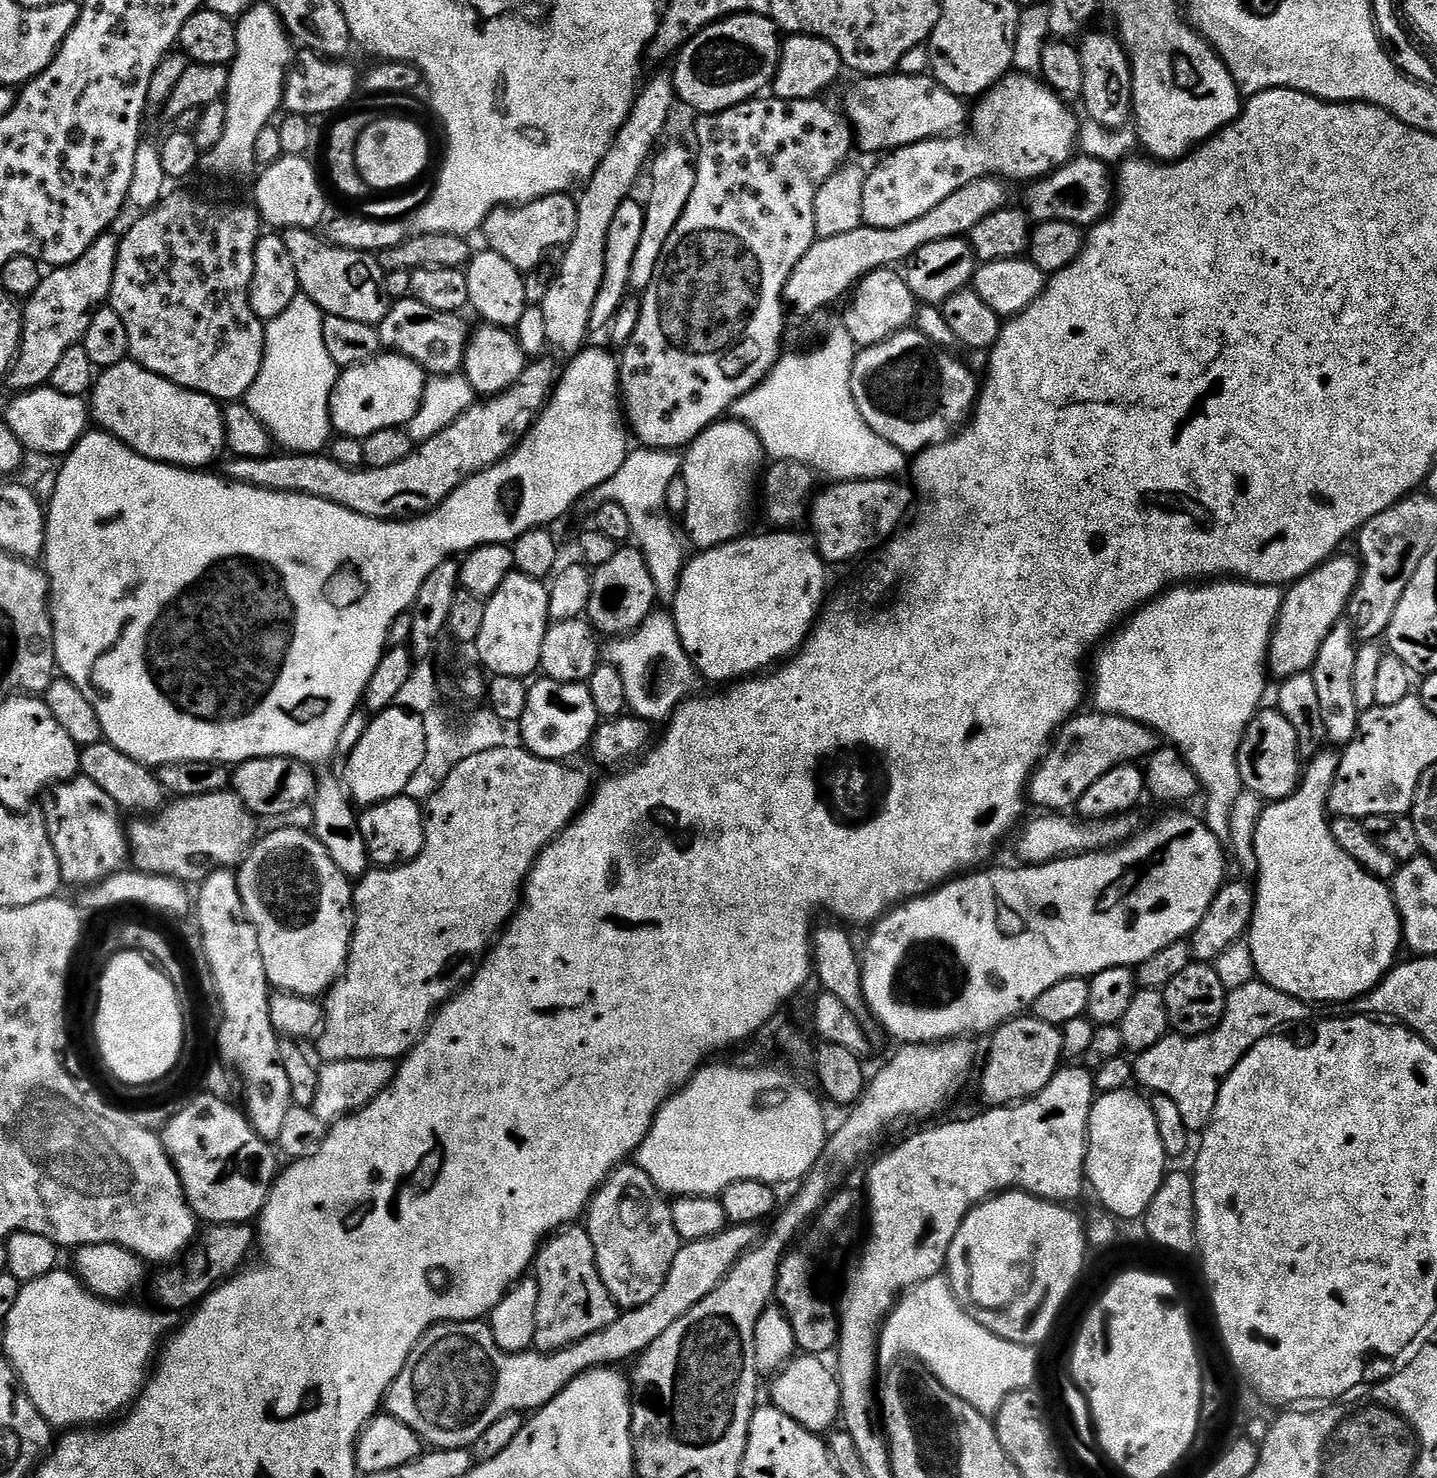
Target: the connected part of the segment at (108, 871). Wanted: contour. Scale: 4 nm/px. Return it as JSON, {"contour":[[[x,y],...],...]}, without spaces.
{"contour":[[[78,774],[73,780],[55,785],[51,796],[52,809],[47,809],[46,812],[48,833],[58,854],[60,879],[65,885],[97,884],[121,871],[129,863],[126,828],[123,823],[120,825],[121,813],[106,790],[101,790],[96,783],[90,782],[88,776]]]}

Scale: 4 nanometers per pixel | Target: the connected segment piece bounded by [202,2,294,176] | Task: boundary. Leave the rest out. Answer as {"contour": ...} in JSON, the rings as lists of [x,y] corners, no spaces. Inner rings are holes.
{"contour":[[[253,3],[239,17],[236,37],[236,58],[232,61],[228,74],[226,128],[222,130],[222,138],[218,138],[216,145],[210,149],[210,154],[202,160],[202,168],[212,176],[240,176],[254,168],[254,142],[258,139],[258,133],[267,124],[273,123],[284,103],[284,79],[288,77],[288,69],[294,60],[293,41],[284,21],[271,3]]]}

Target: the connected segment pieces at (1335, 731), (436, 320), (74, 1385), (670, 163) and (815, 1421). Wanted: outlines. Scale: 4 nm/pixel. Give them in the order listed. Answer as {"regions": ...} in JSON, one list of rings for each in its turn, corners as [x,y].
{"regions":[[[[1346,622],[1338,623],[1326,636],[1326,642],[1322,642],[1322,650],[1310,669],[1322,709],[1324,735],[1332,746],[1347,746],[1356,737],[1360,725],[1362,714],[1358,710],[1358,701],[1354,699],[1354,658],[1357,647],[1358,641],[1352,627]]],[[[411,298],[397,300],[378,325],[380,347],[410,358],[429,377],[457,375],[464,366],[464,351],[470,335],[469,325],[464,325],[460,319],[455,312],[430,310],[430,306],[422,306],[422,302]]],[[[57,1270],[42,1278],[34,1278],[34,1282],[23,1285],[15,1293],[16,1301],[4,1324],[2,1348],[3,1355],[19,1374],[30,1402],[34,1402],[36,1409],[56,1430],[100,1426],[115,1421],[121,1413],[131,1409],[148,1383],[166,1337],[178,1328],[175,1315],[164,1310],[147,1312],[144,1308],[128,1304],[132,1302],[113,1302],[96,1296],[71,1271],[68,1272]]],[[[663,145],[652,158],[648,170],[650,178],[650,192],[648,198],[644,200],[645,225],[642,230],[641,241],[638,242],[638,249],[634,254],[634,262],[631,263],[629,289],[636,291],[636,294],[643,293],[653,280],[654,266],[657,265],[661,256],[662,247],[666,244],[667,238],[677,225],[682,212],[686,208],[690,194],[694,190],[696,181],[696,167],[693,153],[680,145]]],[[[797,1355],[775,1373],[771,1381],[773,1382],[771,1403],[774,1407],[782,1410],[782,1414],[794,1418],[794,1422],[798,1422],[806,1430],[817,1434],[835,1429],[841,1419],[840,1382],[837,1373],[833,1369],[831,1372],[824,1362],[819,1356]]]]}

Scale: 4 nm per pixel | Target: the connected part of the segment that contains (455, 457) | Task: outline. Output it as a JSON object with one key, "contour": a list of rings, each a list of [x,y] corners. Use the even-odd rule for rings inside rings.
{"contour":[[[536,360],[525,367],[522,378],[505,392],[499,392],[494,397],[483,402],[473,403],[465,410],[462,418],[458,418],[442,434],[434,434],[434,438],[421,440],[412,449],[412,453],[395,466],[385,468],[346,468],[332,460],[328,454],[313,454],[298,452],[295,454],[269,454],[260,460],[251,460],[237,456],[229,459],[229,464],[222,469],[223,475],[230,480],[237,480],[239,484],[253,484],[266,490],[275,492],[297,492],[314,498],[326,498],[326,502],[334,502],[338,506],[346,506],[346,510],[354,510],[363,516],[378,518],[379,520],[411,520],[417,514],[431,512],[462,482],[466,482],[474,474],[494,466],[498,461],[512,453],[513,448],[524,439],[524,436],[536,423],[536,417],[544,411],[558,378],[558,368],[548,360]]]}

